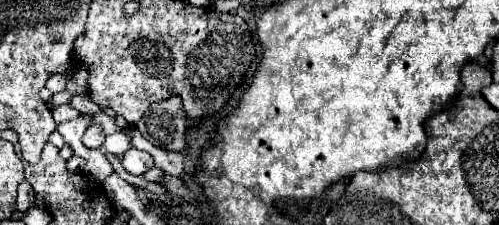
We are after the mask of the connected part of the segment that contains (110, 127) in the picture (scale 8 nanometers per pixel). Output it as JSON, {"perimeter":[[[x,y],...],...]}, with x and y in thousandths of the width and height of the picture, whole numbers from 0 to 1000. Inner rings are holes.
{"perimeter":[[[196,502],[188,511],[188,547],[200,547],[208,564],[208,591],[220,600],[220,591],[240,591],[240,564],[228,547],[224,520],[216,520],[212,502]]]}

